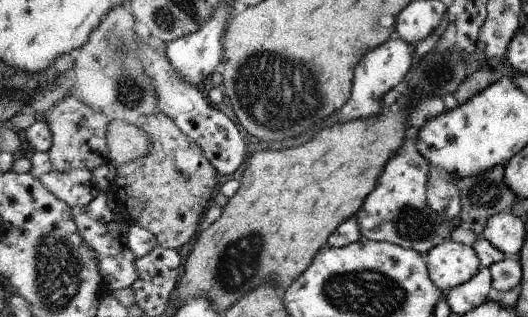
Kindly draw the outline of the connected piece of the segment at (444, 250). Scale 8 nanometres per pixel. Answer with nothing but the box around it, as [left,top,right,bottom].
[424,239,480,291]

